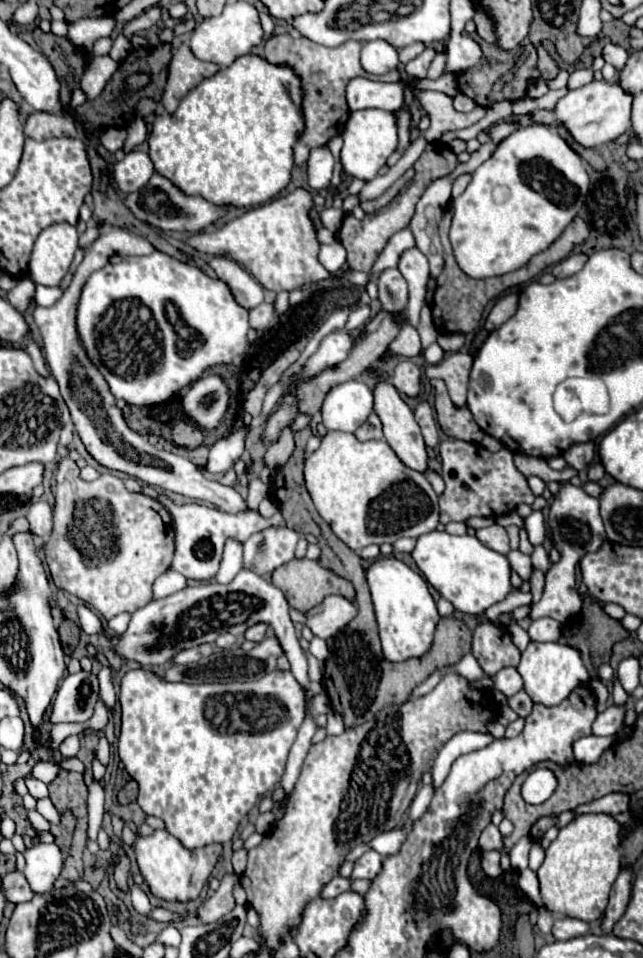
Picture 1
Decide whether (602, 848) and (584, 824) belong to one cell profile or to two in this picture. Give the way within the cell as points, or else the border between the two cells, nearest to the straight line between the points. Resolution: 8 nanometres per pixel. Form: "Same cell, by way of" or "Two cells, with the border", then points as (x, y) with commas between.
Same cell, by way of (594, 843)

